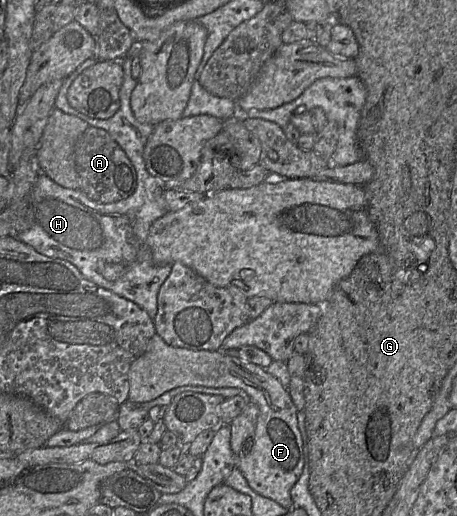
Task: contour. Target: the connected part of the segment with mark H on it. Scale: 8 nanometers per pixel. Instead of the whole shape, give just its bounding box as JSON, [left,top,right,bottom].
[16,57,171,320]

